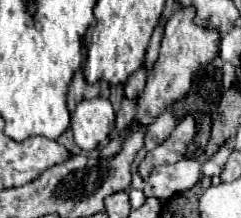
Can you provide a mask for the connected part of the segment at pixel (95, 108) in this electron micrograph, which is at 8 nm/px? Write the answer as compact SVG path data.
M101 96L79 102L75 112L71 114L71 130L75 136L75 144L85 152L91 152L101 142L105 142L113 126L115 126L113 106L107 98Z

